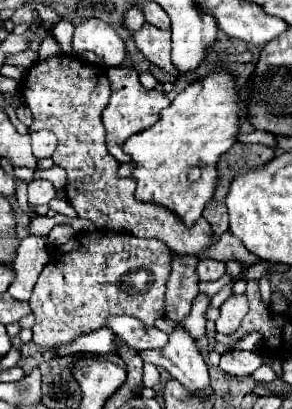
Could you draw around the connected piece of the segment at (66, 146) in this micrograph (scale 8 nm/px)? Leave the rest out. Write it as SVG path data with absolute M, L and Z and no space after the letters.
M64 53L48 59L38 59L36 65L26 71L26 77L20 83L20 95L34 117L30 131L48 129L58 137L58 149L52 159L68 173L64 191L68 203L76 209L78 217L90 219L102 231L130 233L134 237L146 239L154 237L166 243L174 253L182 255L192 253L198 257L216 257L222 263L236 259L244 267L260 261L232 233L224 233L218 243L208 245L212 229L204 217L200 217L194 225L188 227L170 209L164 209L156 203L142 203L134 197L136 179L118 177L120 163L114 161L106 151L100 113L104 111L104 105L108 105L110 81L102 65L92 65L80 57Z

